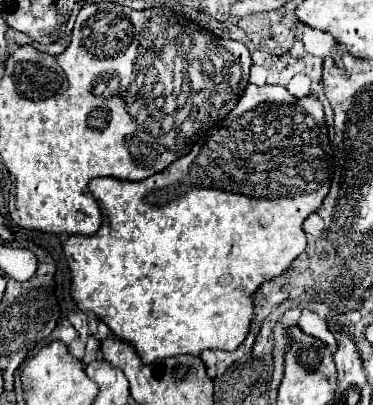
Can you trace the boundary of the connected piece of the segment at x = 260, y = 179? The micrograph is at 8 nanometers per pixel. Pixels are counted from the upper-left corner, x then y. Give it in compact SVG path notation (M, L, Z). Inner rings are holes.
M249 84L245 94L217 126L209 128L191 152L173 164L169 164L163 172L149 176L145 180L129 182L129 180L115 180L115 178L93 178L89 182L89 190L99 204L105 204L105 222L101 224L99 232L93 236L77 236L71 234L63 242L63 252L71 270L71 296L75 306L81 312L91 312L105 322L111 332L135 348L141 362L151 364L161 358L179 356L179 354L193 354L197 356L205 348L219 348L219 350L237 350L241 342L247 338L247 328L253 318L253 292L265 282L279 274L283 274L289 264L305 250L307 240L301 230L303 220L315 212L325 194L329 192L329 178L333 176L333 154L327 140L327 126L323 116L323 106L315 96L307 98L293 98L283 86L255 86Z

